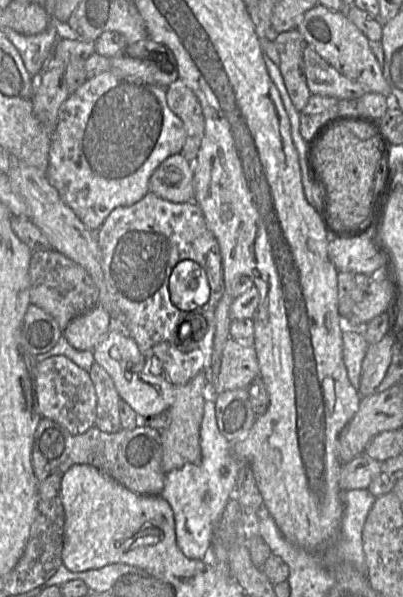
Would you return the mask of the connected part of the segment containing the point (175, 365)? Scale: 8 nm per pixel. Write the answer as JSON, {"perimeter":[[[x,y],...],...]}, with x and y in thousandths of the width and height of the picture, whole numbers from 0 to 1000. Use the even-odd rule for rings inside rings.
{"perimeter":[[[367,322],[330,343],[278,352],[236,395],[251,420],[266,482],[308,529],[305,551],[335,570],[345,586],[365,600],[362,611],[372,615],[372,621],[404,620],[432,647],[459,645],[496,623],[519,623],[536,553],[533,521],[561,489],[561,479],[546,414],[516,382],[496,347],[484,338],[434,340]],[[454,436],[479,436],[506,451],[521,484],[516,504],[471,521],[439,516],[419,491],[424,456]]]}

